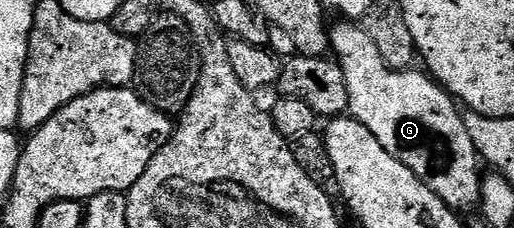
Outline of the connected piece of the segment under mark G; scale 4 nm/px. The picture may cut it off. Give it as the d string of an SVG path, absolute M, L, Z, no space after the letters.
M339 23L343 24L336 28L334 25L329 32L330 51L343 66L345 86L349 86L350 115L367 126L393 158L409 166L450 208L476 207L480 203L481 157L463 124L460 105L426 71L390 68L381 58L381 50L373 46L373 38L358 23Z

